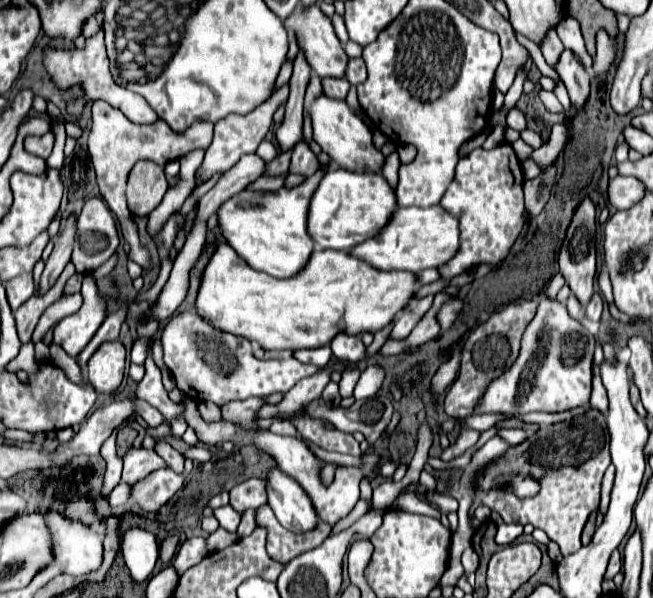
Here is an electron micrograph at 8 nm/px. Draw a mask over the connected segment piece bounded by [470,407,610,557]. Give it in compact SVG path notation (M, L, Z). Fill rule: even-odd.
M592 407L588 409L588 413L578 415L572 421L540 427L540 431L530 433L528 441L510 447L506 457L490 465L488 471L478 479L478 493L470 513L484 503L492 511L496 511L504 519L504 523L532 523L534 527L546 531L546 535L560 545L562 555L568 557L582 547L582 527L588 515L600 505L602 477L606 467L610 465L608 445L610 433L606 417ZM510 469L530 469L530 473L538 473L538 477L542 477L542 489L538 497L518 501L518 497L506 497L506 493L498 493L494 485L498 485L498 477L502 477L502 473L510 473Z

